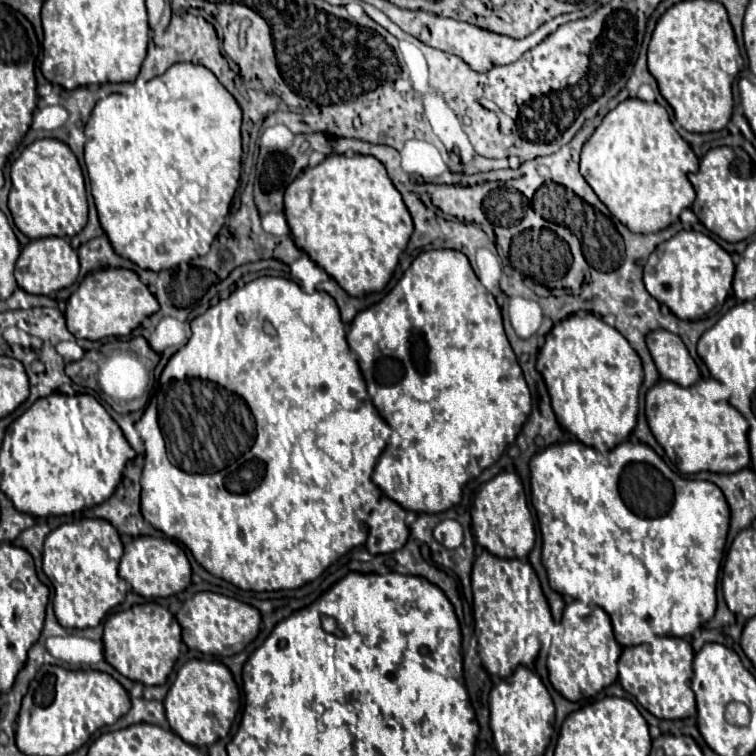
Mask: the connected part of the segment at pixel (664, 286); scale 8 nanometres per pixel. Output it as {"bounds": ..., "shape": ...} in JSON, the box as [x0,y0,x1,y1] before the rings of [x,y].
{"bounds":[643,230,735,320],"shape":[[[681,230],[673,238],[661,242],[649,256],[643,272],[647,292],[665,304],[681,320],[703,320],[717,312],[725,302],[735,274],[731,256],[703,232]]]}

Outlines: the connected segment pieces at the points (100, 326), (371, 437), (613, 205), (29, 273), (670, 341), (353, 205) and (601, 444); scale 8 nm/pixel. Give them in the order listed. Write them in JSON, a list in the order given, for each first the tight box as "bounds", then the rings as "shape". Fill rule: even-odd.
[{"bounds":[65,268,159,340],"shape":[[[105,268],[89,272],[79,290],[71,294],[67,300],[65,320],[67,328],[75,338],[99,340],[107,336],[127,336],[131,334],[147,316],[159,310],[155,296],[149,288],[139,280],[133,270],[127,268]]]},{"bounds":[137,276,391,592],"shape":[[[261,276],[261,278],[251,280],[243,288],[235,290],[229,298],[221,300],[217,306],[211,306],[205,314],[197,316],[191,322],[191,330],[193,330],[193,336],[189,338],[189,342],[177,354],[171,356],[171,360],[167,362],[167,366],[165,366],[165,370],[159,378],[159,388],[163,392],[163,414],[161,414],[161,418],[158,416],[157,401],[151,400],[145,412],[143,412],[141,420],[137,422],[137,430],[141,432],[141,438],[145,440],[145,466],[143,466],[141,476],[141,512],[143,512],[143,518],[147,518],[147,522],[151,526],[161,530],[169,538],[177,538],[179,542],[183,542],[191,550],[195,560],[207,572],[239,586],[241,590],[255,590],[255,592],[267,590],[267,592],[271,592],[271,590],[299,588],[299,586],[315,580],[339,556],[347,554],[355,546],[365,544],[367,534],[369,534],[367,516],[371,514],[373,506],[381,498],[381,490],[371,480],[371,474],[373,474],[373,466],[377,464],[381,452],[387,446],[387,438],[391,434],[391,428],[381,418],[381,414],[377,412],[377,408],[373,406],[373,402],[367,394],[367,386],[365,386],[357,356],[349,350],[349,344],[347,344],[347,338],[345,338],[345,324],[341,322],[339,308],[335,306],[335,300],[327,292],[311,292],[309,294],[309,292],[303,292],[291,280],[285,280],[285,278],[279,278],[279,276]],[[195,378],[217,382],[223,388],[227,388],[229,394],[233,394],[233,396],[237,394],[235,396],[237,406],[227,408],[227,402],[223,402],[221,408],[219,408],[219,406],[215,406],[219,402],[213,402],[213,404],[209,404],[213,408],[207,408],[207,402],[181,402],[181,400],[193,398],[191,380],[195,380]]]},{"bounds":[581,98,699,234],"shape":[[[627,98],[615,106],[603,118],[601,126],[585,142],[581,150],[581,176],[595,190],[599,200],[609,208],[609,212],[621,220],[631,232],[649,234],[667,228],[683,208],[689,208],[695,200],[695,190],[687,180],[689,172],[699,170],[699,160],[691,146],[679,136],[671,124],[669,112],[657,102],[643,102],[637,98]]]},{"bounds":[15,236,79,296],"shape":[[[49,236],[49,238],[37,238],[31,240],[23,250],[15,266],[15,278],[19,288],[27,290],[29,294],[43,294],[49,296],[51,292],[57,292],[61,288],[67,288],[75,282],[79,274],[79,260],[77,252],[69,246],[67,240]]]},{"bounds":[647,330,699,386],"shape":[[[653,330],[647,334],[647,348],[651,350],[661,378],[671,378],[671,382],[679,382],[681,386],[691,386],[699,380],[699,368],[677,334]]]},{"bounds":[285,154,413,294],"shape":[[[333,154],[321,164],[305,168],[305,172],[285,190],[285,216],[295,244],[311,254],[311,258],[315,258],[315,262],[319,262],[319,266],[323,266],[323,270],[327,270],[347,294],[371,294],[383,290],[399,262],[399,254],[405,250],[413,234],[411,214],[385,166],[375,156],[363,154]]]},{"bounds":[537,314,643,452],"shape":[[[573,314],[557,322],[537,358],[557,422],[579,442],[607,452],[627,440],[637,424],[643,364],[627,338],[595,314]]]}]

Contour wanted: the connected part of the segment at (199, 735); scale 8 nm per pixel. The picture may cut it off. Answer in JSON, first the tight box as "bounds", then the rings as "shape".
{"bounds":[163,660,239,748],"shape":[[[189,660],[179,668],[163,705],[171,730],[187,744],[201,748],[211,746],[215,740],[229,734],[239,710],[239,700],[239,688],[235,686],[233,676],[225,664],[215,660]]]}

